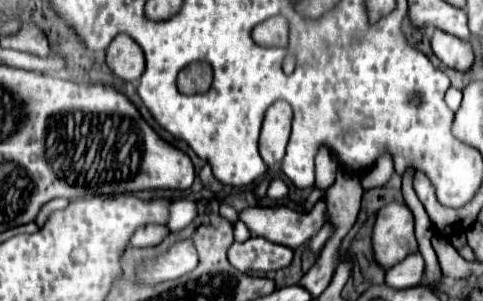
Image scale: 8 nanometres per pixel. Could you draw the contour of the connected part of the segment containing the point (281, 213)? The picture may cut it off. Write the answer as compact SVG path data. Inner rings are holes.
M320 199L308 212L298 212L286 206L254 206L242 210L238 218L254 236L262 236L270 242L296 248L302 242L310 240L312 234L316 234L316 230L323 226L325 210L326 204Z

